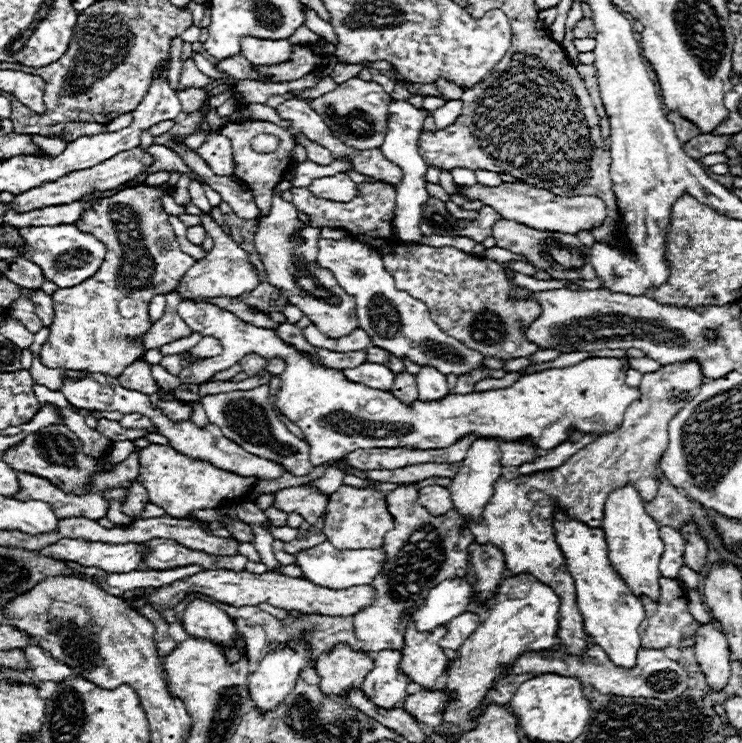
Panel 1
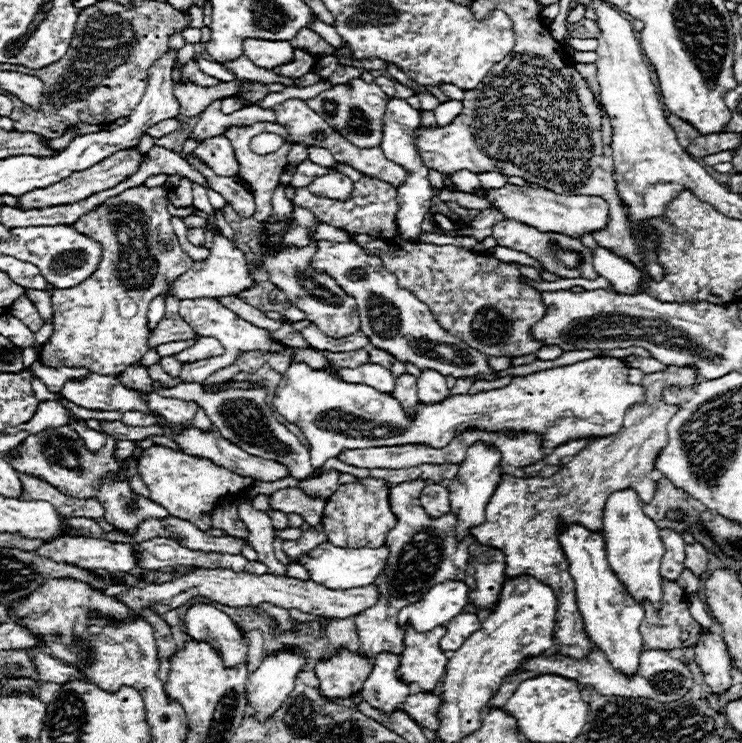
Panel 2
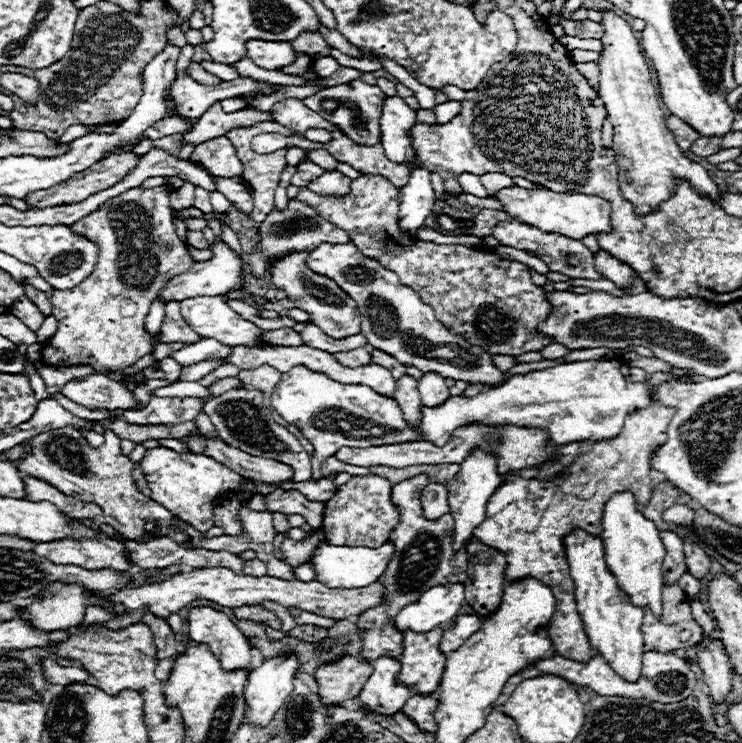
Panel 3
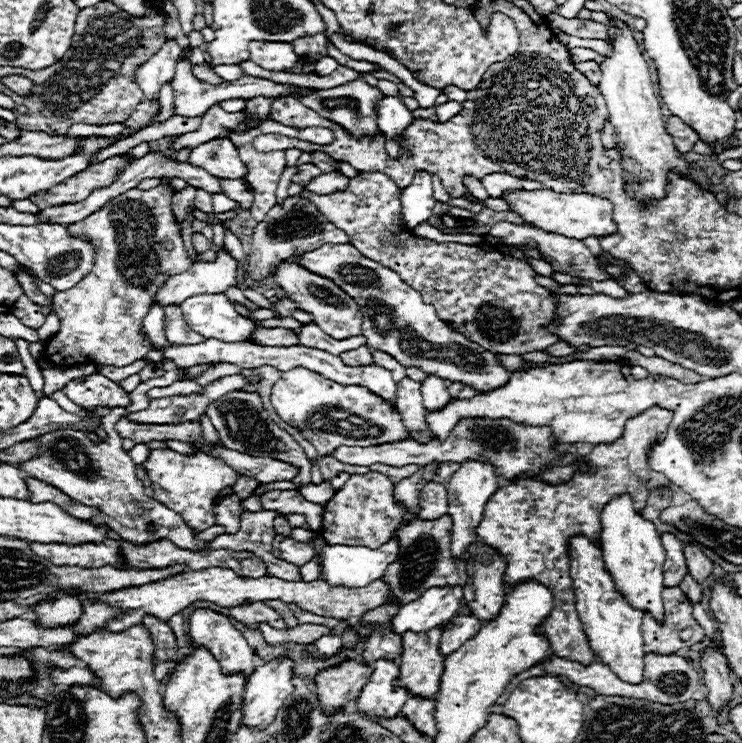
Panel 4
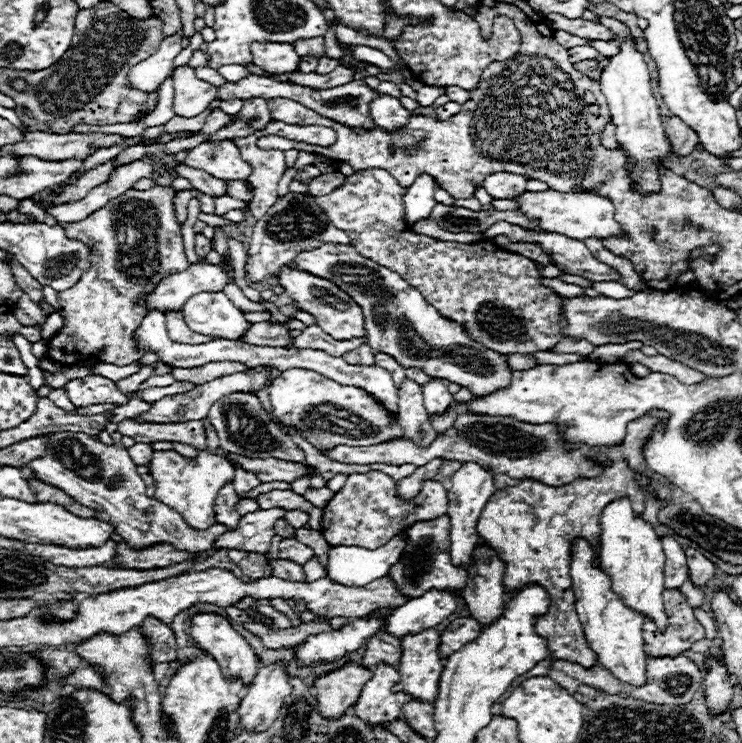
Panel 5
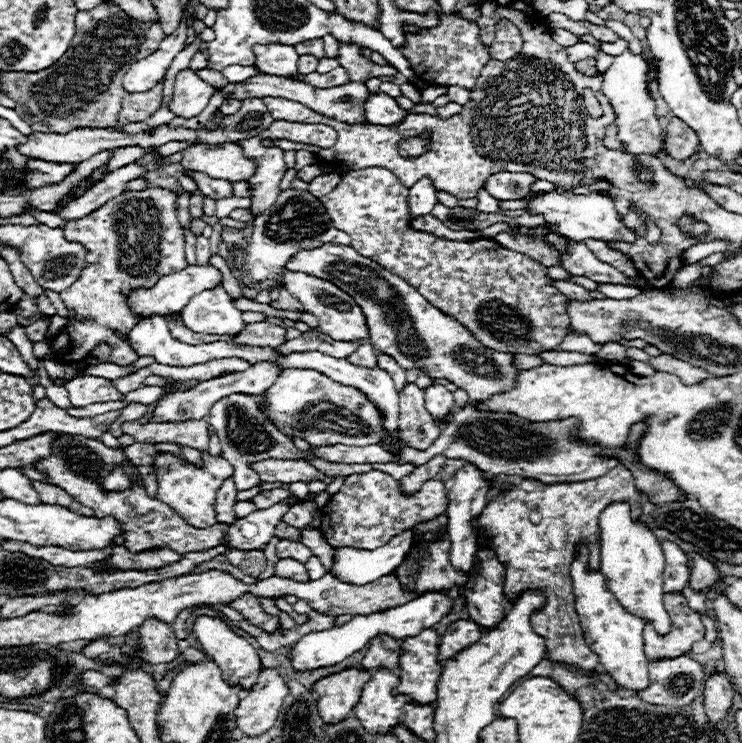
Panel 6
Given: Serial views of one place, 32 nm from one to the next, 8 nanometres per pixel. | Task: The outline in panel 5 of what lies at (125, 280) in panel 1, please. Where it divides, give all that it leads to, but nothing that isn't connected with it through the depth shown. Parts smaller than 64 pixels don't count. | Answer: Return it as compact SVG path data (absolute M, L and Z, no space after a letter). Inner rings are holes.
M154 186L148 190L127 190L122 196L114 198L108 202L108 206L102 206L88 218L76 222L76 224L66 224L66 236L70 240L80 240L90 248L90 270L82 274L82 278L68 290L60 292L60 304L64 306L64 326L56 336L48 340L48 358L60 364L76 364L90 360L98 354L100 348L106 348L104 356L100 358L102 362L116 364L116 366L126 366L142 358L142 352L136 348L132 340L132 332L140 326L142 318L146 316L146 310L136 306L134 300L142 292L154 290L156 282L162 278L182 272L188 268L188 260L184 254L184 242L182 242L182 228L174 216L172 210L172 196L176 192L172 188L162 188Z

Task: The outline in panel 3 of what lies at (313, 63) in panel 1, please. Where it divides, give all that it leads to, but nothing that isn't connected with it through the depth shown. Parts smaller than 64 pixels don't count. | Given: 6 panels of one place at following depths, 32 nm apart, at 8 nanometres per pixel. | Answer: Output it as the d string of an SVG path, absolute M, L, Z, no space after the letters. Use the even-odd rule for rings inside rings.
M298 54L294 66L286 66L286 68L282 68L282 72L284 72L284 74L298 74L298 76L302 76L302 74L306 74L308 66L310 66L310 56Z

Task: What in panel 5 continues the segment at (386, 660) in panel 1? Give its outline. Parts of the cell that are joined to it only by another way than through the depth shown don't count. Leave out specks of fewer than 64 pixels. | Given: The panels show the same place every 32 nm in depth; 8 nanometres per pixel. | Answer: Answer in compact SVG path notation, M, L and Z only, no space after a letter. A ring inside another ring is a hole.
M378 664L370 682L366 682L356 706L354 714L362 718L370 726L384 726L386 722L402 720L402 706L410 700L408 694L392 692L392 688L400 682L396 668Z

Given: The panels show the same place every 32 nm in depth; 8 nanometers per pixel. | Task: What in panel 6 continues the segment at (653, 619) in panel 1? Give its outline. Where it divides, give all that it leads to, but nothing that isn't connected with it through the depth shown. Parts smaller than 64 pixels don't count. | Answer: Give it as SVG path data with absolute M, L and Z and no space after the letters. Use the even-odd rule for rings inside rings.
M664 594L664 606L672 618L670 634L658 636L650 624L644 626L644 650L650 660L678 658L686 654L694 642L704 638L704 624L700 616L690 610L682 594Z

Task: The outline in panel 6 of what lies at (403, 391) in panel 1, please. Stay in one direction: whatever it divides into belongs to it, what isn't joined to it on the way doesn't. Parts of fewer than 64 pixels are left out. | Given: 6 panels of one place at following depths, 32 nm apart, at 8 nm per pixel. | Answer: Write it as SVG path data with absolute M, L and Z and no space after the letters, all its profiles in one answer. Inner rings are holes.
M406 384L400 392L400 430L402 440L416 450L430 448L440 436L440 428L424 406L424 392L414 384Z

